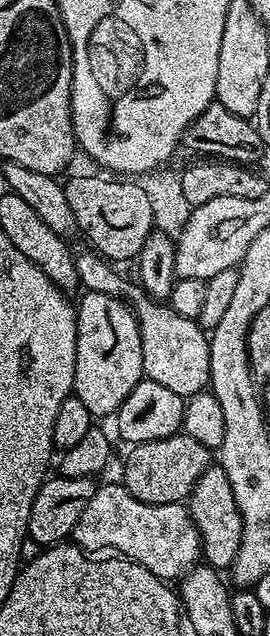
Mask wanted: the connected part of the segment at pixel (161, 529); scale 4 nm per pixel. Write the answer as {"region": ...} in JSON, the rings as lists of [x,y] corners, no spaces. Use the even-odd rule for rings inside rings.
{"region":[[[121,482],[98,487],[92,502],[84,506],[84,514],[76,522],[72,540],[87,554],[102,554],[98,552],[107,548],[110,551],[107,553],[142,564],[167,582],[181,581],[199,563],[202,554],[202,539],[185,503],[145,504],[132,498]]]}

